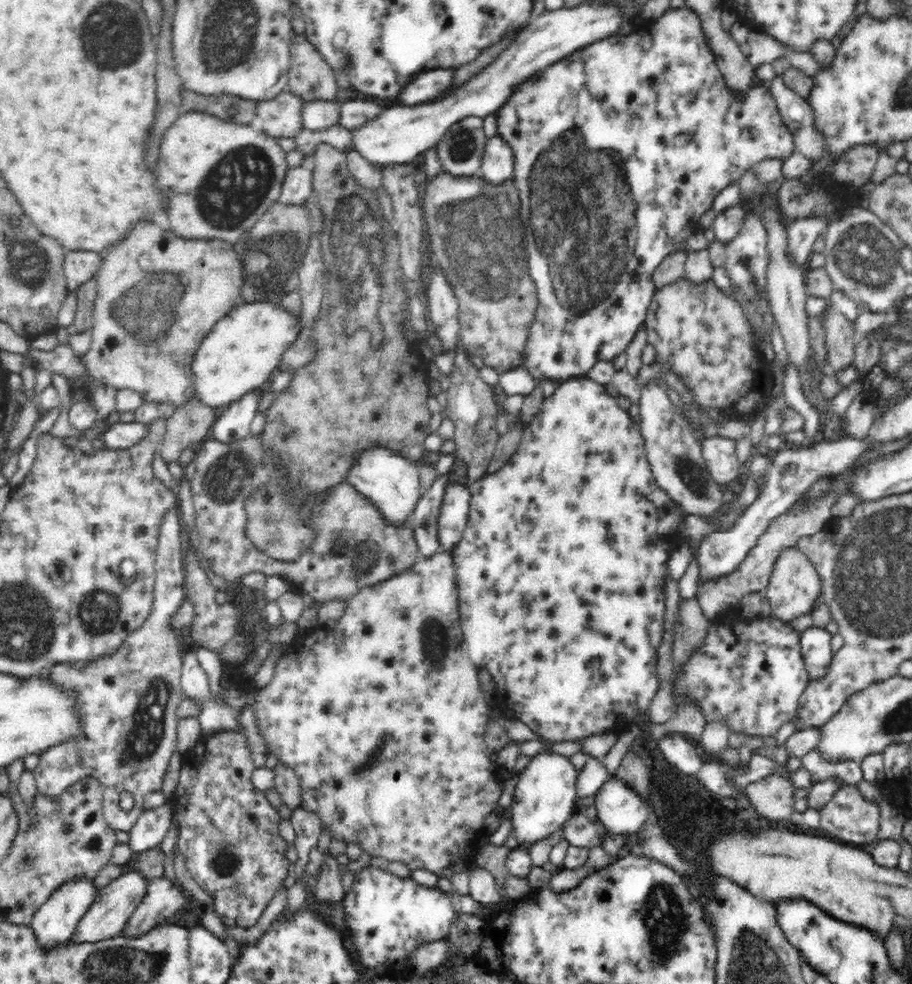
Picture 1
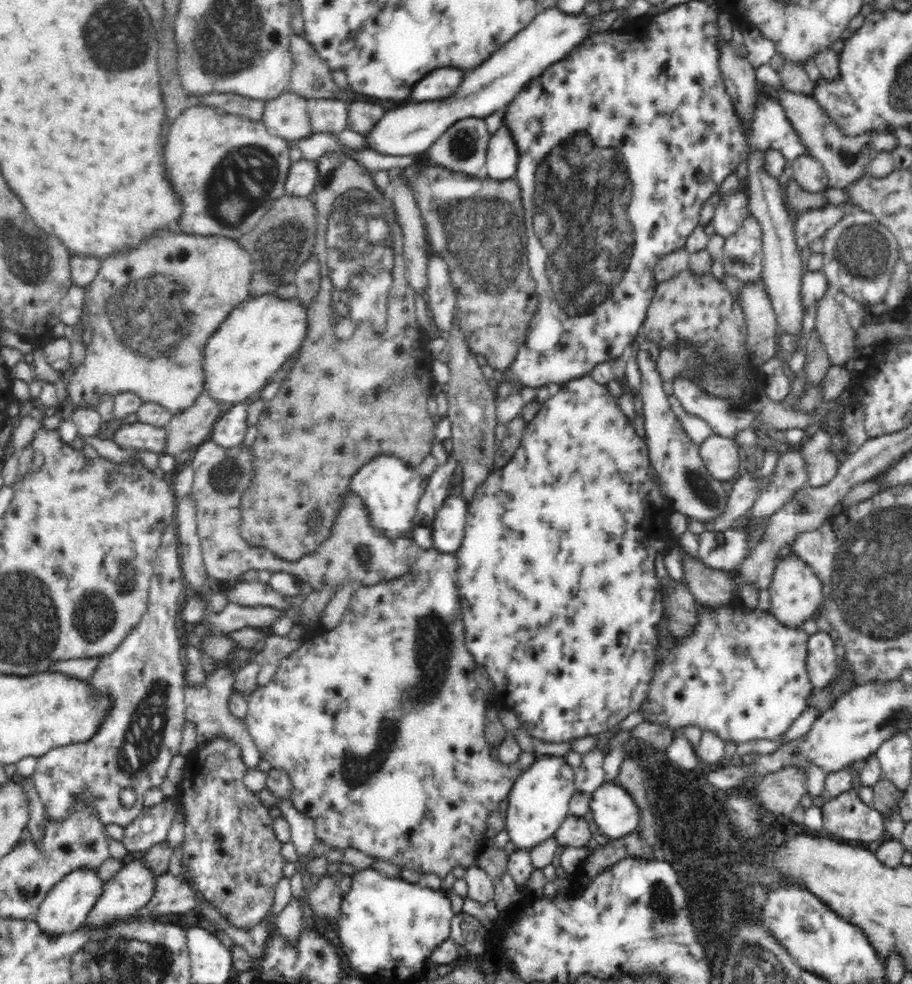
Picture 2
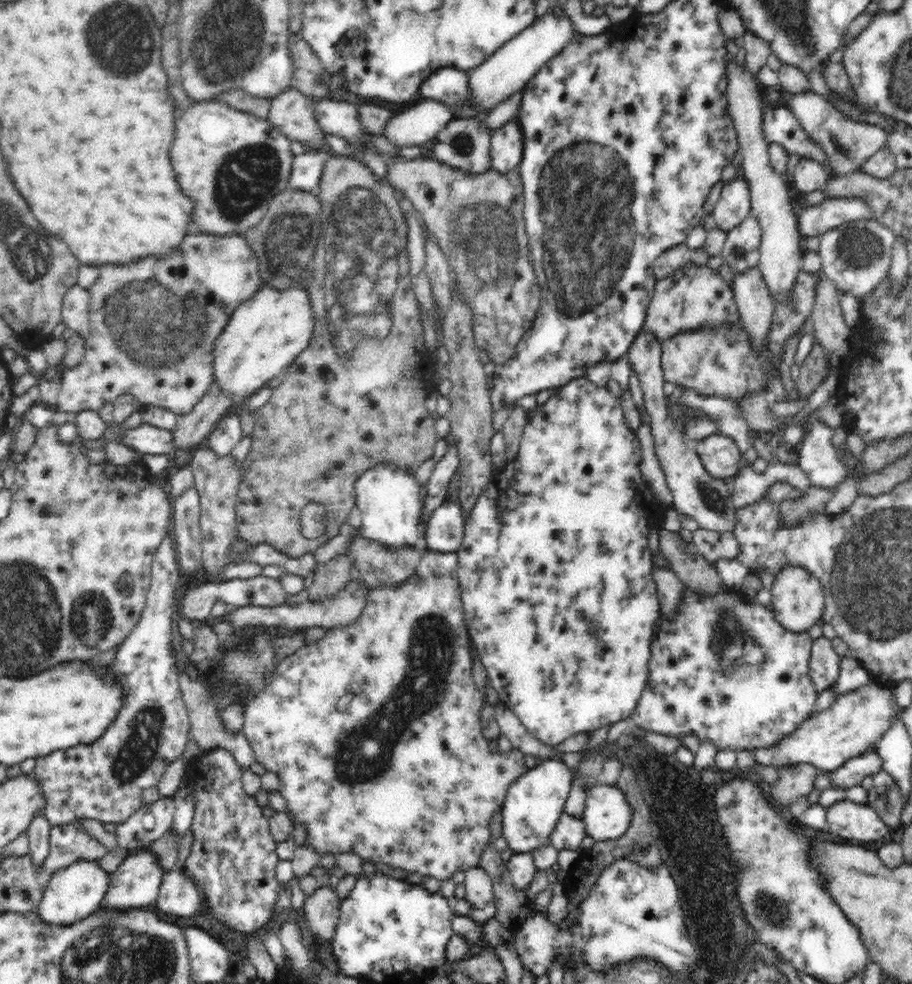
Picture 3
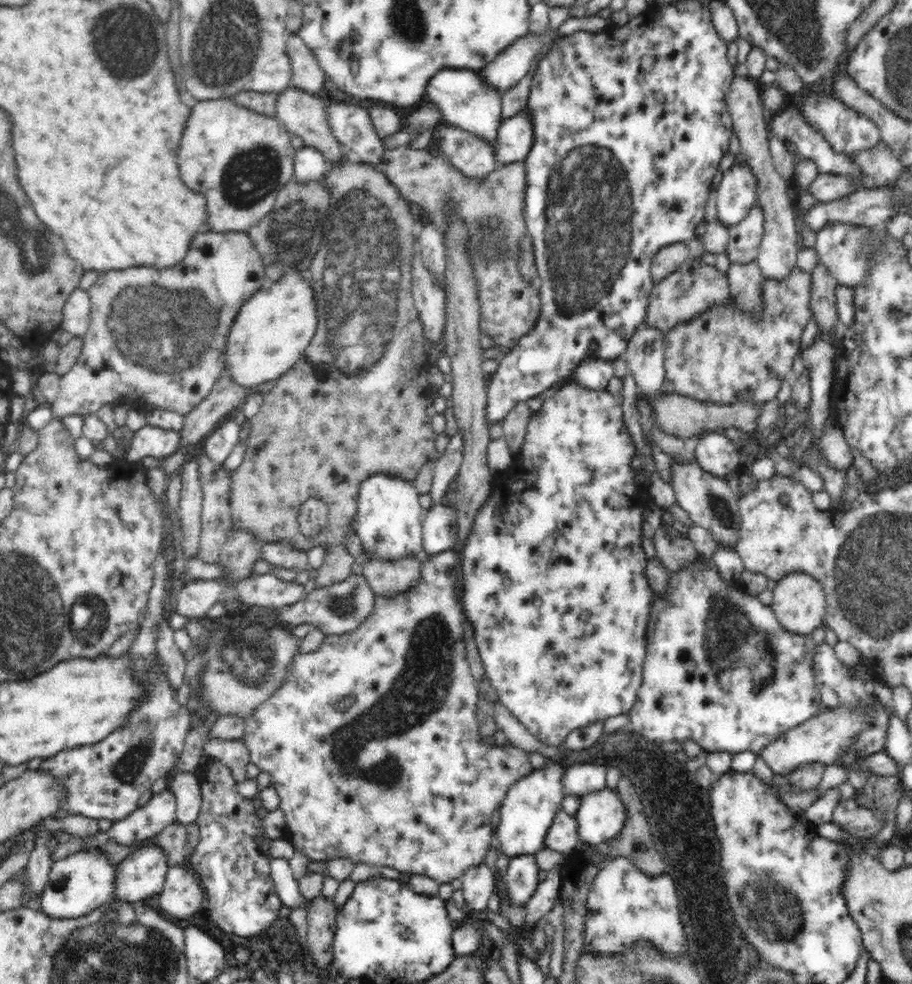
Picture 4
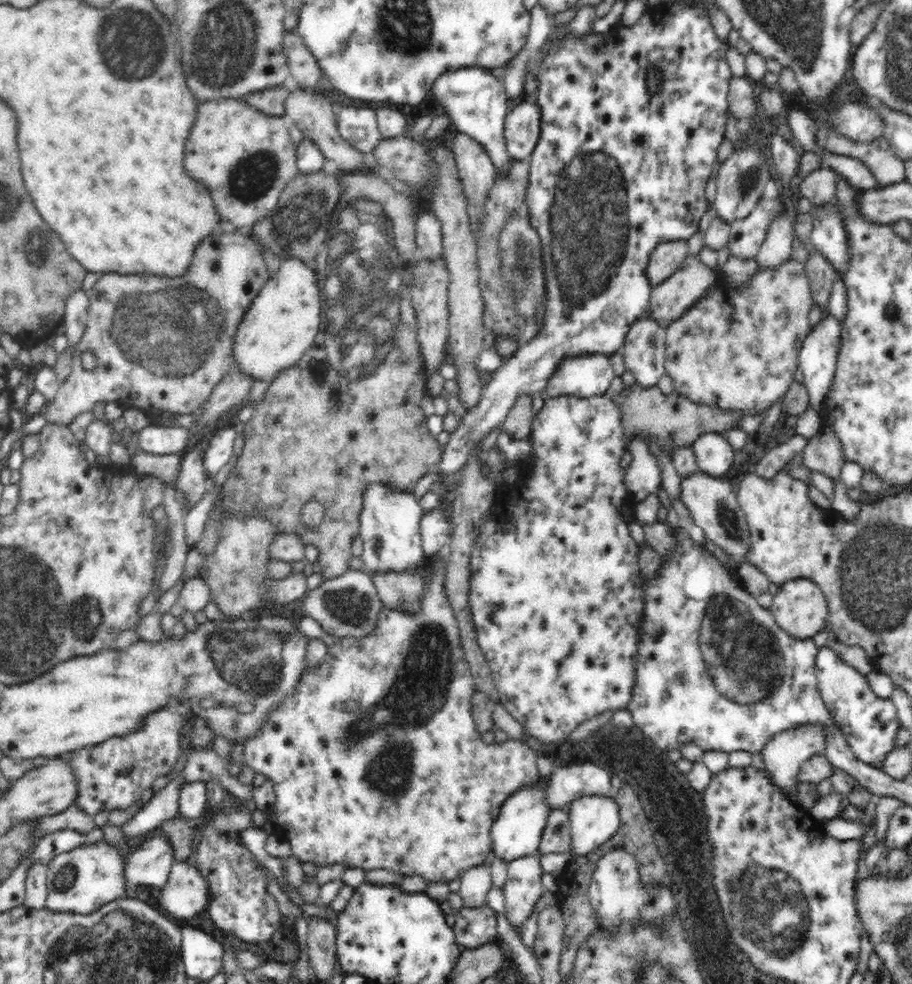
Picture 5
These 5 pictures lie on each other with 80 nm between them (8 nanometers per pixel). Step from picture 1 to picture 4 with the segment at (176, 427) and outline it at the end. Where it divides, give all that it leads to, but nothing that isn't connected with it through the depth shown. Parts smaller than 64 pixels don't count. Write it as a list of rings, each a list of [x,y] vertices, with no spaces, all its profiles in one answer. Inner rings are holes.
[[[231,376],[220,377],[210,394],[186,414],[184,430],[180,431],[181,444],[194,444],[212,433],[220,420],[245,402],[250,390],[240,386]]]

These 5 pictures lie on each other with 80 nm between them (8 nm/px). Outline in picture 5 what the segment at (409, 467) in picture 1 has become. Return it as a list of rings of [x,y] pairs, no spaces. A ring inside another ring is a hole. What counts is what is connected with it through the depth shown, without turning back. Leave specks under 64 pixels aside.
[[[373,482],[367,486],[364,494],[364,510],[360,510],[360,538],[364,540],[364,548],[360,556],[364,571],[378,573],[379,570],[393,570],[397,573],[403,573],[407,569],[423,568],[426,563],[425,552],[422,550],[422,539],[420,536],[420,523],[424,516],[424,511],[418,500],[412,494],[404,492],[392,492],[380,484]]]

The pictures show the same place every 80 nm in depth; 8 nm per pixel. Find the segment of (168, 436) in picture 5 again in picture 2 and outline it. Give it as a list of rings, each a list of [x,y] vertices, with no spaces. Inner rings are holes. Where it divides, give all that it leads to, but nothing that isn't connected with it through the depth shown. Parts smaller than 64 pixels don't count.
[[[137,421],[122,426],[116,431],[113,439],[122,448],[148,449],[150,452],[161,454],[165,452],[167,432],[166,429]]]

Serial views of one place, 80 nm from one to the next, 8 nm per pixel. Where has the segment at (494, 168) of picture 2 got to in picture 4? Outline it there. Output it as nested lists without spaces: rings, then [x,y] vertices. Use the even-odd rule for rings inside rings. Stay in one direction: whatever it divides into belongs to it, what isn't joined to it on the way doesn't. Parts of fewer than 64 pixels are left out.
[[[526,108],[501,120],[495,144],[495,160],[498,165],[525,160],[533,145],[533,123],[530,123],[530,114]]]

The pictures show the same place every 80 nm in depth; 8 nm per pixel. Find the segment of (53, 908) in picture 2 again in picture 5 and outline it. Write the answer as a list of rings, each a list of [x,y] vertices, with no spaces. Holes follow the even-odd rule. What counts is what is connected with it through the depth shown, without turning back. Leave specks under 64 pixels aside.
[[[104,838],[94,843],[78,845],[76,848],[55,856],[46,865],[47,900],[46,909],[66,914],[88,915],[107,903],[126,897],[126,854],[120,853],[120,847],[111,846]]]

